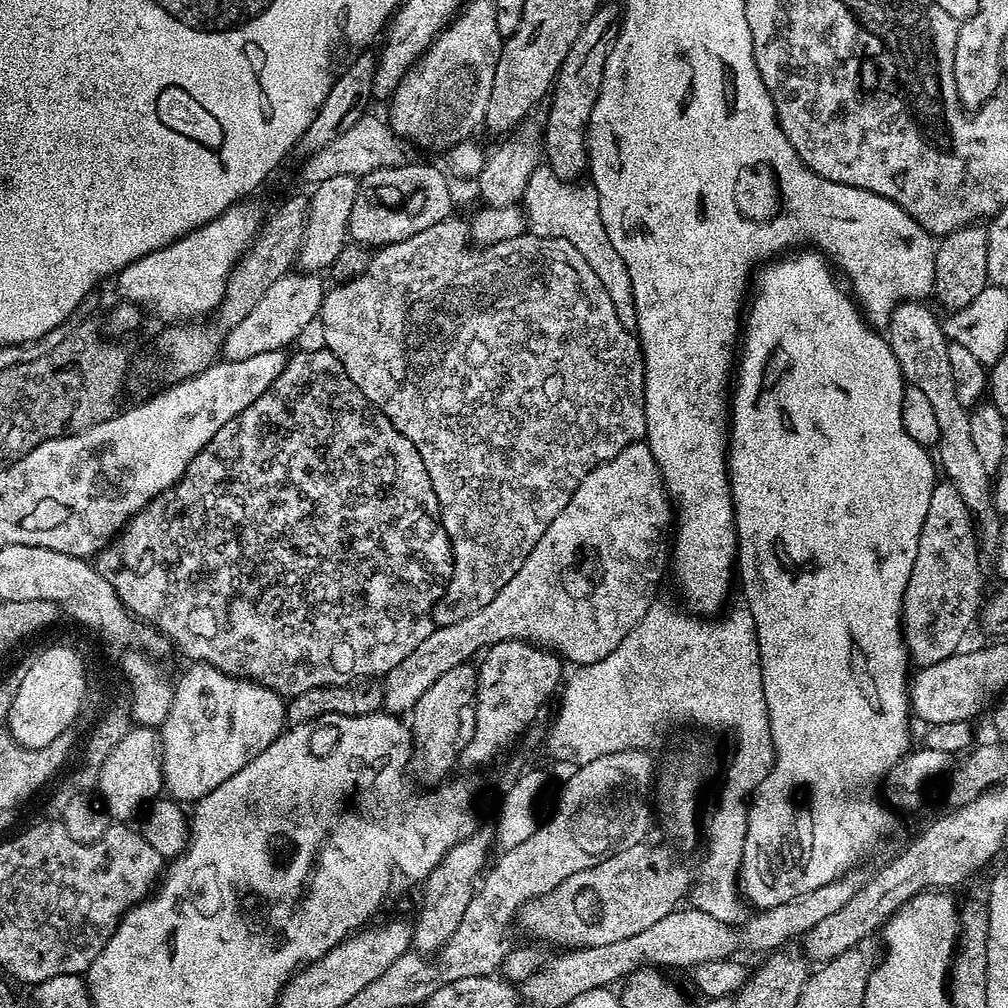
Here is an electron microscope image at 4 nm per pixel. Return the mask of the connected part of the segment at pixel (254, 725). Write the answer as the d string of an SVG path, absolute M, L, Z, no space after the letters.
M193 663L175 681L170 714L158 729L160 761L164 771L164 788L177 802L201 800L210 790L218 790L226 778L238 774L246 762L258 758L270 742L280 737L286 728L286 700L274 690L242 676L231 676L209 664Z

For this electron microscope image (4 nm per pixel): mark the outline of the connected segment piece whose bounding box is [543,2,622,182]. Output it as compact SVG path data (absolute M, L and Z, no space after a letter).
M608 2L601 3L586 26L582 26L578 38L574 38L574 46L570 46L556 74L556 83L552 85L547 101L548 116L543 121L543 151L546 153L547 167L560 179L576 182L587 173L590 110L594 110L594 102L598 102L606 58L616 41L616 35L620 33L621 23L621 9Z

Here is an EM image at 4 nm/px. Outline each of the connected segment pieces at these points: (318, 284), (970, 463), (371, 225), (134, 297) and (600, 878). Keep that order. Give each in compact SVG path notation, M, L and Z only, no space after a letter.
M293 270L288 275L278 278L278 282L274 282L274 286L270 286L270 290L266 290L266 294L262 294L262 299L254 305L254 310L250 310L250 314L246 314L246 318L242 318L242 322L238 322L238 326L234 326L234 330L230 330L230 334L226 334L222 349L223 359L242 362L242 358L254 358L257 354L287 349L287 344L294 343L311 324L313 327L314 321L319 317L326 291L326 284L323 284L320 279L319 275L299 270Z
M907 300L905 304L899 304L894 310L894 314L890 318L886 329L886 339L894 358L898 358L900 363L900 373L904 375L905 381L911 387L922 390L922 394L926 394L927 400L930 401L930 406L934 409L934 415L938 422L938 464L944 472L947 481L956 487L962 494L963 501L971 510L972 518L976 522L976 530L978 533L978 543L985 553L995 553L998 546L998 538L1000 537L1000 525L1002 516L997 512L993 504L993 485L990 483L990 469L988 465L982 462L982 457L978 454L978 450L974 447L974 441L970 435L970 418L968 417L969 409L962 403L958 402L958 390L954 390L953 372L950 371L950 359L947 353L950 343L947 336L944 335L941 317L935 316L930 309L927 308L927 303L917 302L915 300Z
M402 162L396 168L379 168L359 177L358 198L354 198L354 210L350 210L348 223L349 237L355 243L379 250L387 244L397 244L406 238L414 238L414 234L422 234L422 230L430 230L430 226L438 226L438 222L447 220L453 215L449 177L443 171L440 173L432 164L416 163Z
M252 202L232 204L218 218L130 262L118 274L121 297L129 304L139 304L145 313L153 312L165 325L192 322L215 313L232 267L243 258L262 227L259 210L248 203Z
M652 843L630 846L598 862L598 866L590 866L590 870L578 870L578 874L572 874L554 890L523 904L518 913L518 924L533 936L533 941L557 944L560 950L610 946L614 942L622 942L622 938L642 934L642 930L654 926L654 922L666 918L666 914L677 911L682 904L680 899L689 895L694 884L693 869L691 872L686 865L679 864L670 849Z

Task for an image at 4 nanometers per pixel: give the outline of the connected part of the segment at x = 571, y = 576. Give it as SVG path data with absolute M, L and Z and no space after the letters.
M644 442L626 446L626 450L622 450L604 464L599 464L594 470L590 470L590 474L586 474L586 478L582 478L582 482L578 486L578 490L574 490L570 502L566 502L566 506L558 514L558 518L554 518L554 522L550 522L550 526L546 526L546 534L542 534L542 538L538 538L538 546L534 546L534 550L530 550L530 554L526 554L526 562L522 562L522 566L518 566L518 574L514 574L514 578L510 578L510 582L506 582L506 586L502 586L502 590L498 590L498 594L486 607L478 610L478 614L471 614L470 617L455 622L454 625L433 627L430 638L425 638L418 645L418 650L414 650L414 654L406 654L406 658L402 658L402 662L398 666L394 666L394 670L390 670L383 677L383 711L389 714L411 713L418 698L422 698L422 694L426 694L426 690L430 690L430 686L434 686L434 682L438 682L438 678L442 678L442 674L446 674L446 670L454 670L454 666L469 663L475 652L483 653L498 642L527 640L529 644L539 644L541 648L555 652L561 661L567 662L569 665L572 663L572 666L599 662L602 658L606 658L606 654L610 654L610 650L615 650L618 642L622 642L622 638L626 638L626 634L630 634L630 630L634 630L634 626L638 626L638 622L642 622L642 618L646 618L646 610L650 610L650 606L658 598L659 592L656 591L659 590L664 576L666 580L666 573L670 568L670 529L673 524L674 508L669 501L667 490L664 489L664 479L660 468L654 462L654 454Z

